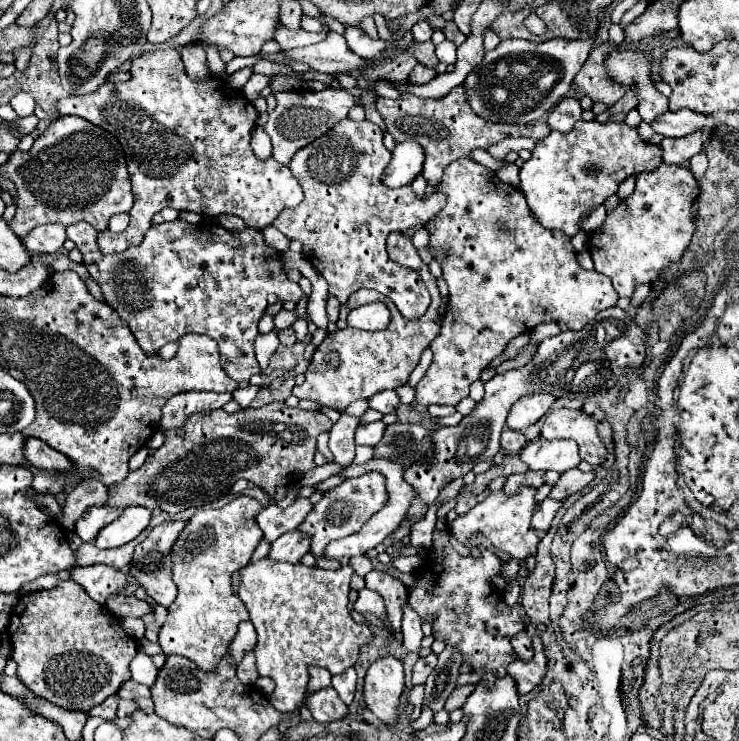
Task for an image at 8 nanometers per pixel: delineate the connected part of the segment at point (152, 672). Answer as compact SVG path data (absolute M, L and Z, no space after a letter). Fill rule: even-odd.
M139 652L139 654L131 660L131 678L133 678L135 682L153 686L155 678L157 678L157 668L155 668L155 664L151 662L151 658L149 658L147 654Z

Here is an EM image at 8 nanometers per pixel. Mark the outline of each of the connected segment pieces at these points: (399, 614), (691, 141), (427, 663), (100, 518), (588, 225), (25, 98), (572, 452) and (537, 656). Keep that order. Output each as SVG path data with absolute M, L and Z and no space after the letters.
M371 570L365 576L365 584L369 590L375 590L385 600L387 618L393 626L393 630L401 630L401 618L403 618L403 604L407 602L407 588L401 580L393 578L387 572Z
M697 130L683 138L663 138L663 162L681 164L703 150L703 132Z
M429 654L427 658L417 660L417 664L413 666L413 676L411 676L413 686L423 684L423 682L425 682L425 678L431 674L431 670L433 670L433 666L435 666L435 664L437 664L437 656L435 656L435 654Z
M93 506L89 508L75 524L75 534L83 540L83 542L95 542L97 532L101 530L101 526L105 526L107 522L111 522L113 518L117 518L121 510L109 510L109 506Z
M601 204L601 206L597 206L597 210L593 210L583 222L581 222L581 226L583 226L583 230L585 232L591 232L591 230L595 230L595 228L599 228L601 224L603 224L603 220L605 220L605 206Z
M17 92L11 98L11 106L17 110L19 116L29 116L29 114L33 114L35 100L33 100L33 96L29 92Z
M537 438L533 442L527 442L519 458L531 468L531 470L555 470L555 472L565 472L569 468L579 466L579 450L577 444L571 439L543 440Z
M533 636L533 648L535 648L535 654L533 654L533 658L529 662L515 660L515 662L511 662L507 666L507 676L511 676L515 680L515 686L517 686L519 694L527 694L535 686L539 686L541 678L545 674L547 658L545 658L543 644L541 644L539 636Z

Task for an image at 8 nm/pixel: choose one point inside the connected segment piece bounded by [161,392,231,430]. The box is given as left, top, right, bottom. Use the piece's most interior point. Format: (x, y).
(179, 407)

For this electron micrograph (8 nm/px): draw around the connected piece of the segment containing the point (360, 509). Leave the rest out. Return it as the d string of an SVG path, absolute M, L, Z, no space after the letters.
M367 472L359 478L345 480L337 488L323 494L323 498L313 506L313 510L305 516L305 520L301 522L301 526L297 530L311 538L311 554L315 558L323 558L323 550L331 540L357 532L385 504L387 504L387 490L385 490L383 474Z

